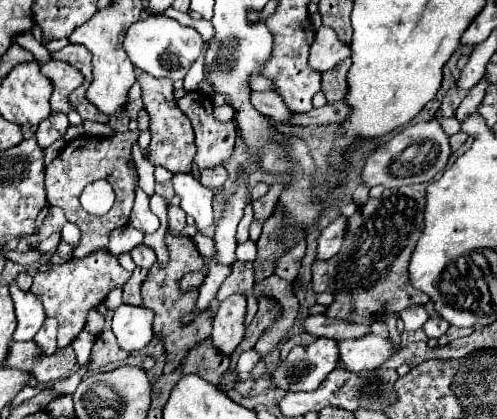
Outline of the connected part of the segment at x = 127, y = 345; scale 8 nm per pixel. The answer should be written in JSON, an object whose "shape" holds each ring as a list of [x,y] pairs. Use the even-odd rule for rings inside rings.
{"shape":[[[120,305],[112,317],[112,331],[118,339],[118,345],[128,353],[144,349],[154,337],[152,321],[154,313],[148,307]]]}

